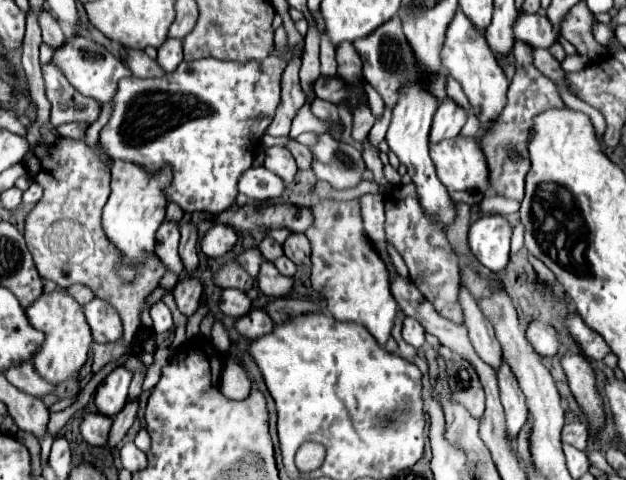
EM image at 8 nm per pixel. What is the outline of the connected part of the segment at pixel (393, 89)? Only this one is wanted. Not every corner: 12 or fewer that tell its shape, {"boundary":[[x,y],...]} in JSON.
{"boundary":[[395,16],[355,42],[365,80],[387,106],[423,78]]}

